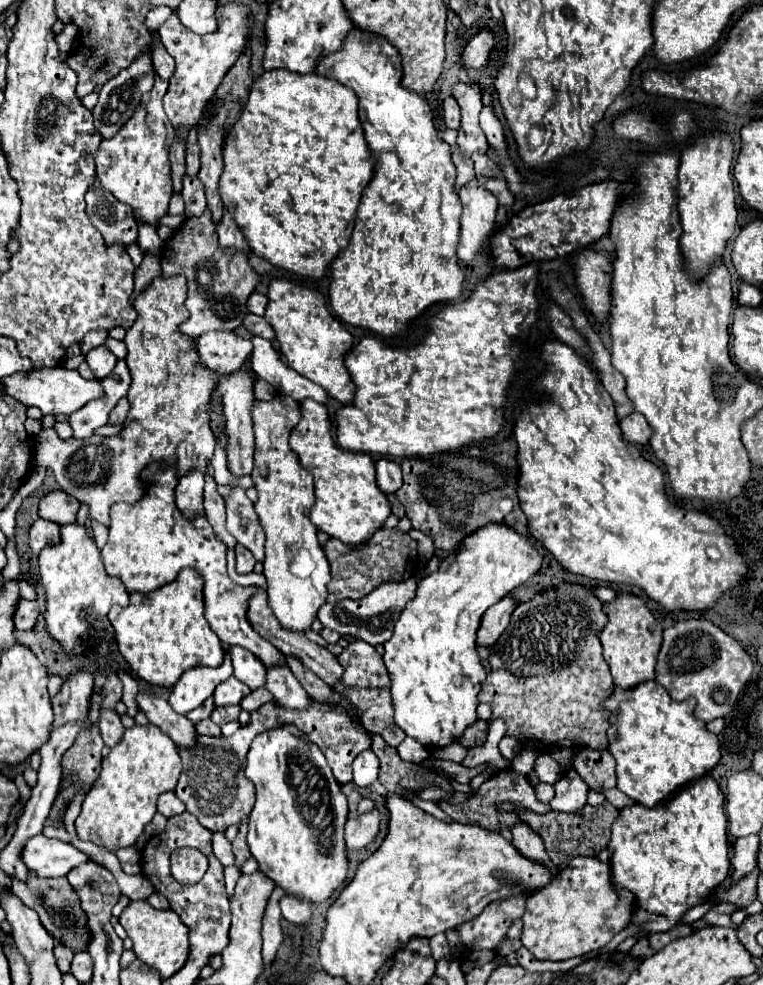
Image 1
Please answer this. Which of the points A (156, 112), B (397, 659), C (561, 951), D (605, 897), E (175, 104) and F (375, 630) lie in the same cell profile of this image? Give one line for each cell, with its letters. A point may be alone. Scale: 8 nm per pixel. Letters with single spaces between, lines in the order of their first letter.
A
B
C D
E
F

